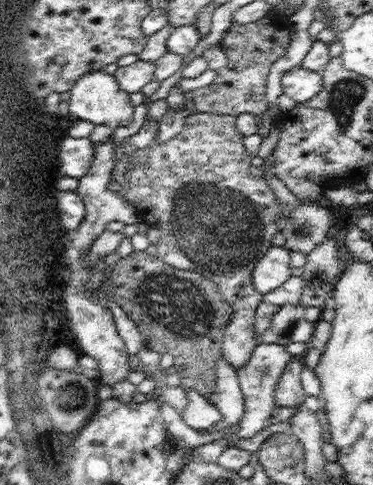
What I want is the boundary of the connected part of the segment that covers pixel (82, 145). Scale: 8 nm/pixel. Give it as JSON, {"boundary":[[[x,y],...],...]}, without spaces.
{"boundary":[[[64,137],[58,151],[58,171],[64,177],[76,177],[82,179],[92,163],[92,141],[90,139],[74,139]]]}

